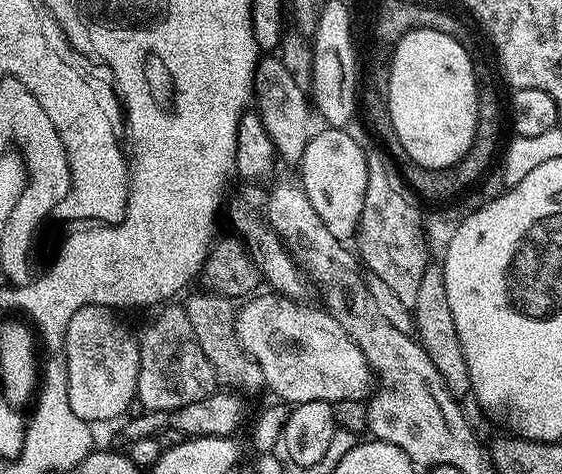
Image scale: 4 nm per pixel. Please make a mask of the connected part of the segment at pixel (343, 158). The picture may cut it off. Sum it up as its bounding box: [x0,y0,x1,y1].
[297,128,367,243]

